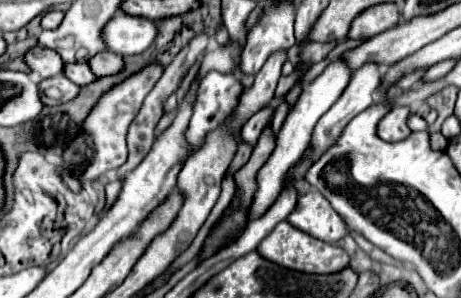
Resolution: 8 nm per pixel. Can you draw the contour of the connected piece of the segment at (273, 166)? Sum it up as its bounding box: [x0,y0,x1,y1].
[250,58,352,220]

